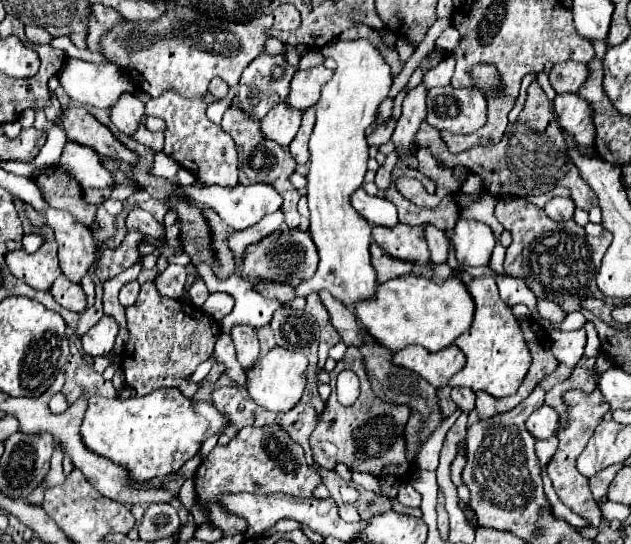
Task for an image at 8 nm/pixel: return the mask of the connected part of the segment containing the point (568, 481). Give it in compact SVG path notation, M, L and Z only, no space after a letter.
M596 388L592 394L584 394L580 390L570 390L564 394L564 400L566 404L570 406L570 424L566 428L558 428L558 440L560 440L560 446L554 454L554 458L550 460L548 464L548 476L554 484L554 490L556 494L560 496L560 500L574 512L578 514L580 518L584 518L586 522L590 522L590 526L598 528L600 522L602 522L602 514L600 514L600 508L598 504L594 502L592 498L592 492L588 488L588 478L582 476L578 470L576 470L576 460L580 456L580 452L586 448L590 436L594 434L596 426L602 422L602 416L610 410L608 402L602 398L602 392Z

